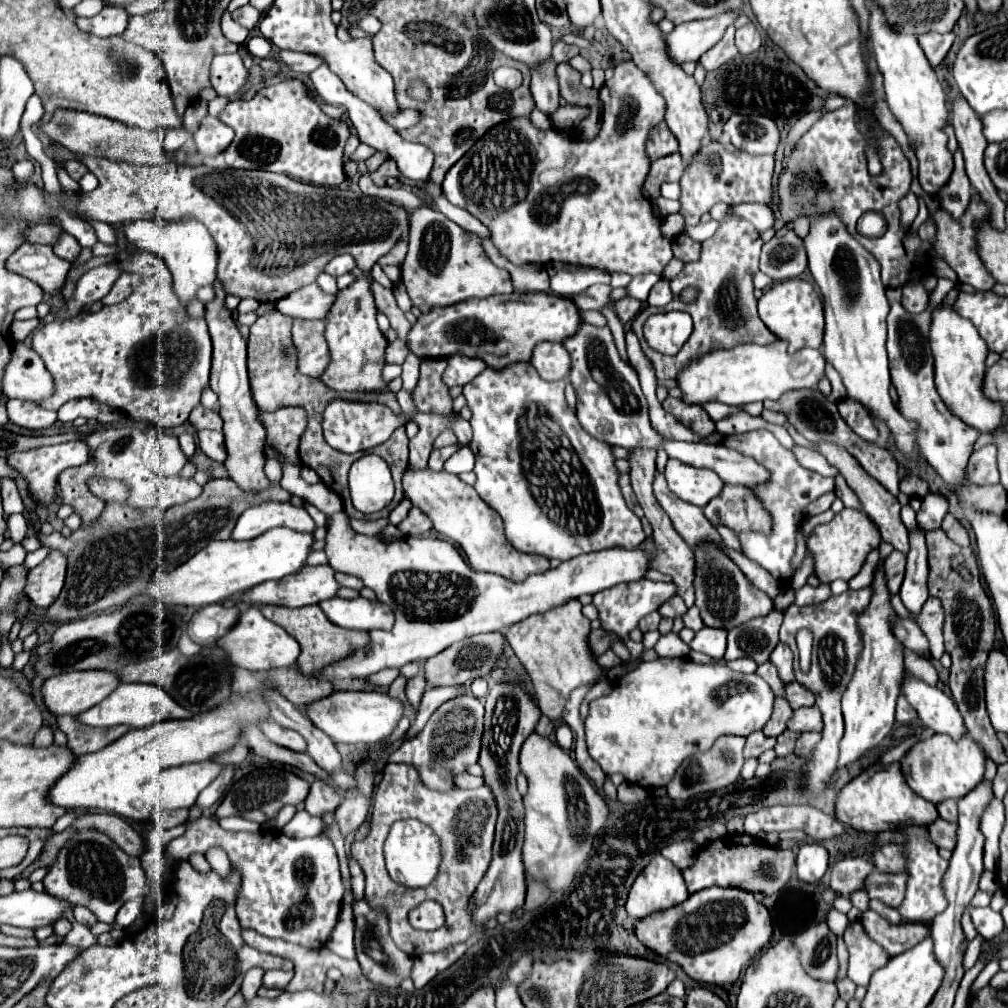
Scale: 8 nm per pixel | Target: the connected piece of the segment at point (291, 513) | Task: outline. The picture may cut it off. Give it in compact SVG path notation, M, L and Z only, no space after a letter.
M262 502L258 506L252 506L248 508L236 522L236 528L232 532L232 538L234 540L252 540L260 534L264 534L266 530L270 528L276 528L276 526L286 526L286 528L292 528L296 532L314 532L316 530L316 524L314 520L310 518L310 514L302 508L302 506L292 506L290 502Z

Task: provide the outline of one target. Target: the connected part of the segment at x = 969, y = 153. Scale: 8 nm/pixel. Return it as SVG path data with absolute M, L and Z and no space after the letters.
M956 98L954 106L952 106L952 116L950 116L950 124L954 126L956 130L956 138L958 138L958 144L964 152L964 162L966 162L966 172L968 172L968 178L972 182L972 188L980 194L980 198L988 204L990 208L990 214L992 214L992 226L998 228L998 230L1006 230L1006 222L1004 222L1004 202L998 198L996 194L996 186L992 184L992 180L988 180L988 172L984 168L984 150L986 150L986 140L984 140L984 134L982 134L982 124L980 124L980 118L976 112L972 112L972 108L968 106L968 102L964 98Z

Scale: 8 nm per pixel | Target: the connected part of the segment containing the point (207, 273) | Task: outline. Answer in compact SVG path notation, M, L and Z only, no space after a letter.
M134 220L126 226L126 238L136 248L154 252L166 260L174 278L174 290L184 306L188 306L200 286L212 284L216 278L216 244L204 224L196 220L174 220L172 224L164 224L164 220Z

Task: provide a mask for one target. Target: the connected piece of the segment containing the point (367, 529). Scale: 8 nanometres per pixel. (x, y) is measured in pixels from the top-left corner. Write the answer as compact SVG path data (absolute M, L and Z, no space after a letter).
M380 518L380 520L350 520L352 528L356 528L356 532L360 534L380 534L386 526L390 526L388 518Z

